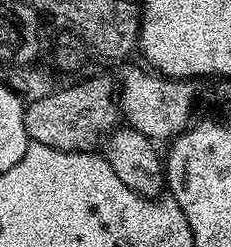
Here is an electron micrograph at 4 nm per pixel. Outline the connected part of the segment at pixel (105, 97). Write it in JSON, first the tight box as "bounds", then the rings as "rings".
{"bounds":[23,74,120,154],"rings":[[[99,74],[96,78],[87,78],[84,82],[77,83],[76,86],[64,85],[54,94],[30,99],[26,103],[23,115],[25,132],[31,142],[64,150],[66,154],[78,147],[90,146],[99,134],[107,138],[120,125],[116,79]]]}

